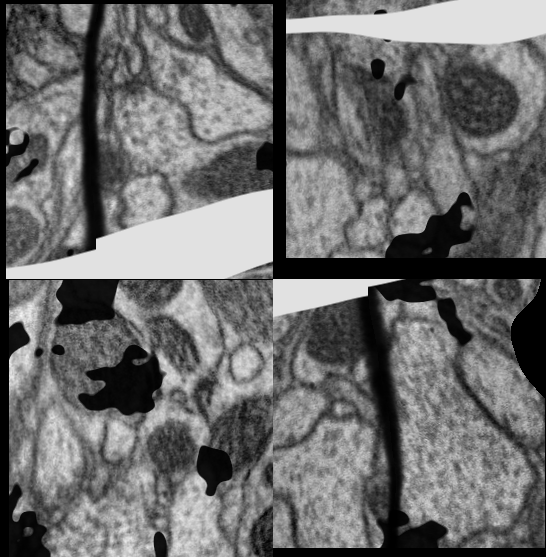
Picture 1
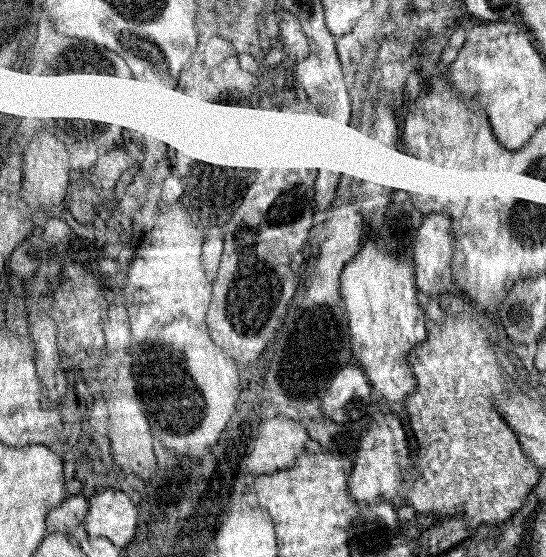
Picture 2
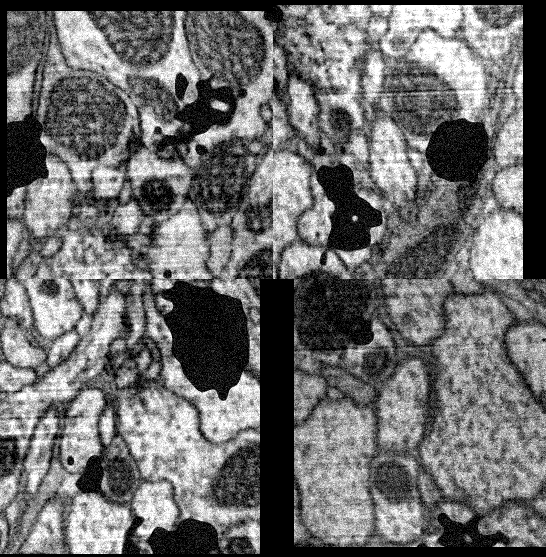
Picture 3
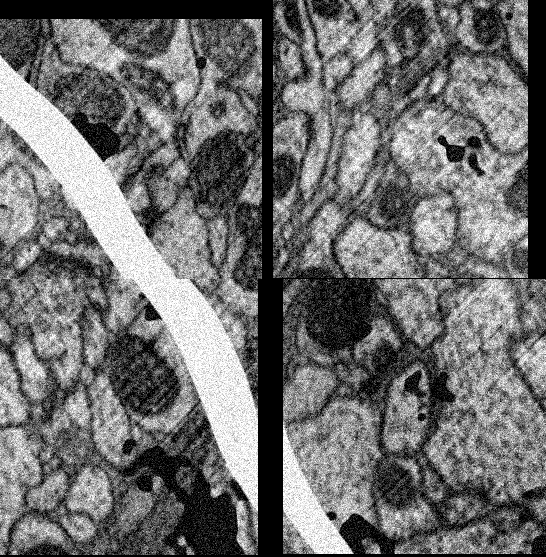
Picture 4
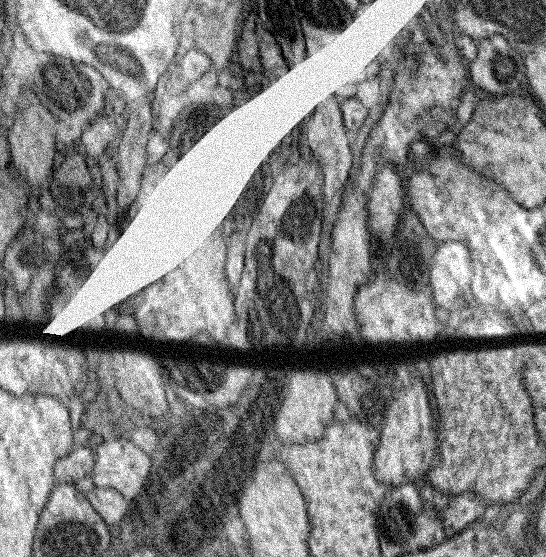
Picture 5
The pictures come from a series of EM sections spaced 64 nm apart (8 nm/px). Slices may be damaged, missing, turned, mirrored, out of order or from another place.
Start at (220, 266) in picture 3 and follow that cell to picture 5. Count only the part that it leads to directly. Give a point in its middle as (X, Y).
(237, 243)

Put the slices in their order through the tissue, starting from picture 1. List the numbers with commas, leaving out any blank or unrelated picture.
1, 3, 4, 2, 5

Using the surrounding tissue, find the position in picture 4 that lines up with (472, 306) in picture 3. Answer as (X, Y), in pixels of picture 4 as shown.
(473, 305)

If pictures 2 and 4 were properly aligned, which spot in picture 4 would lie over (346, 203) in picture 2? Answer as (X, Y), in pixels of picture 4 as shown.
(332, 184)

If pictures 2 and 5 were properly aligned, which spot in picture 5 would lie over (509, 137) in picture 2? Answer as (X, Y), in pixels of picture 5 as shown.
(524, 199)

